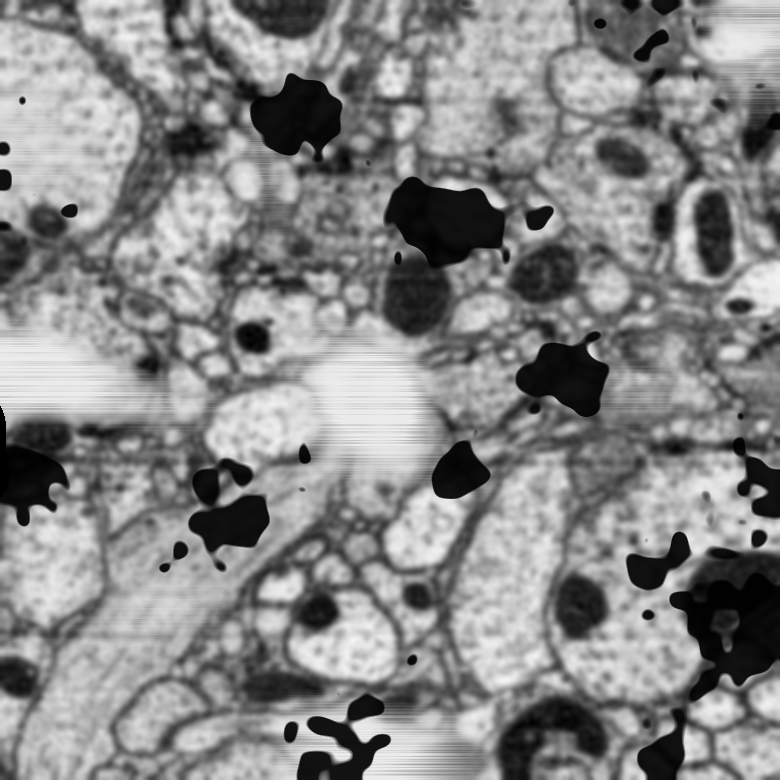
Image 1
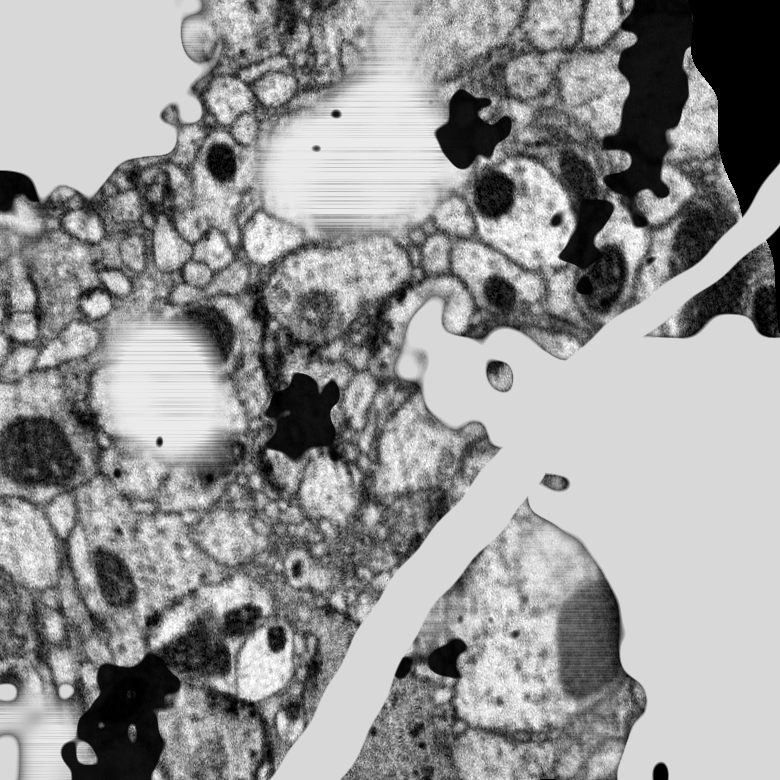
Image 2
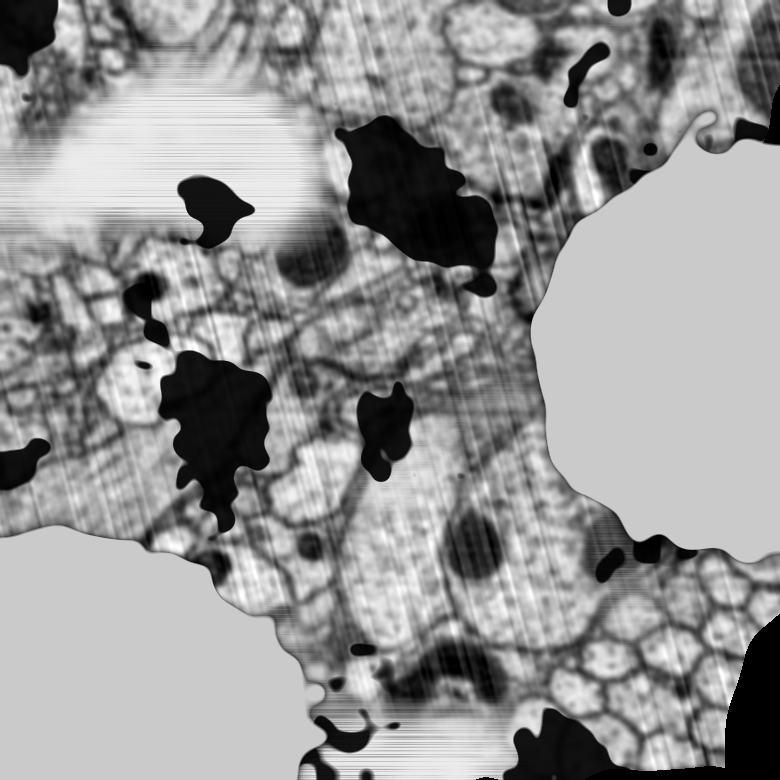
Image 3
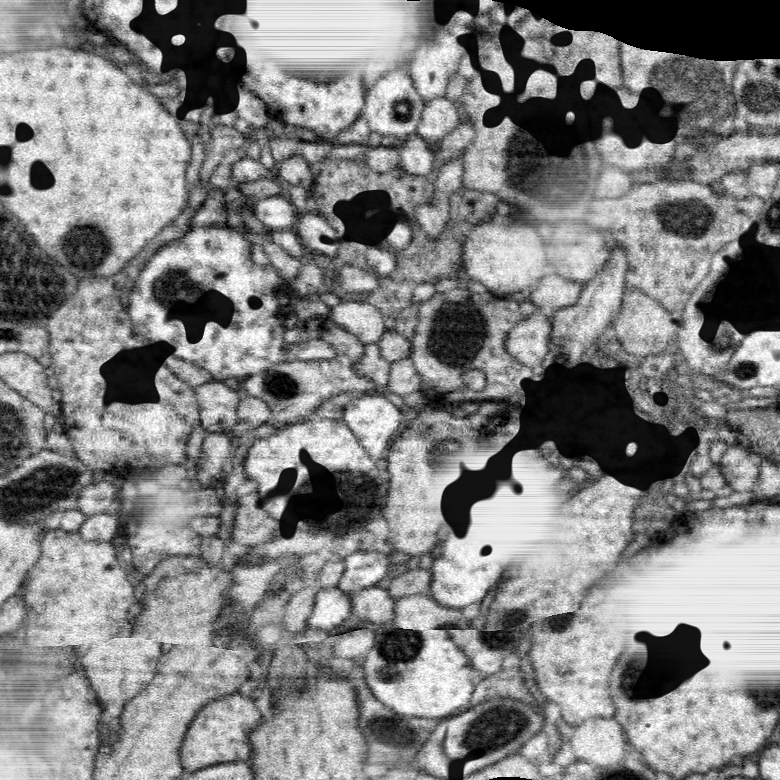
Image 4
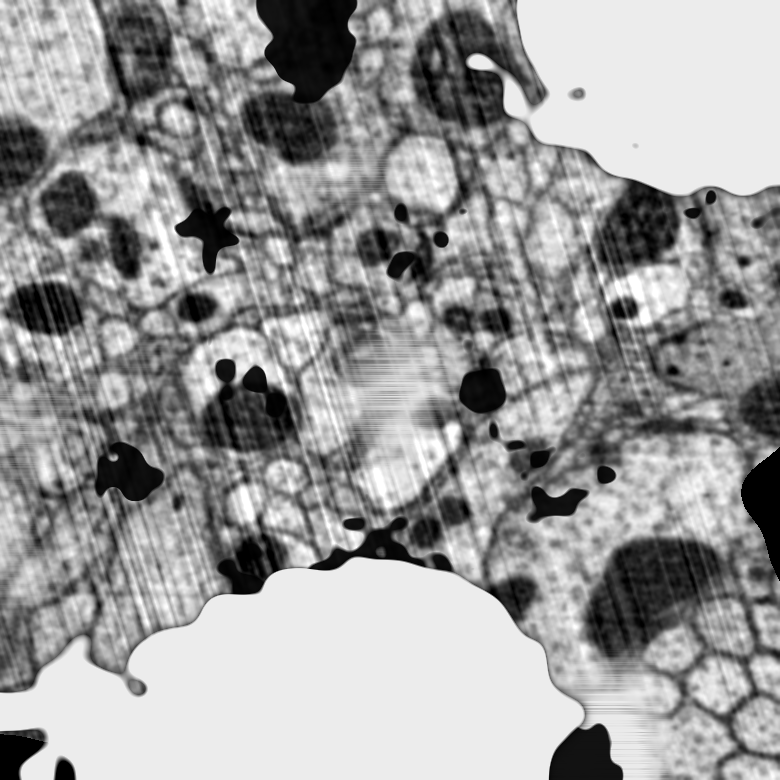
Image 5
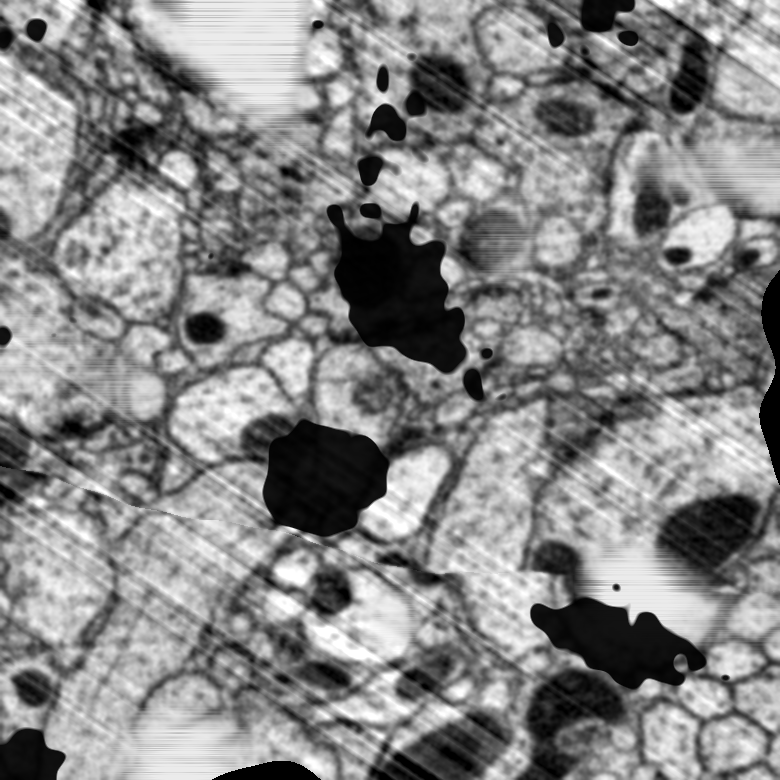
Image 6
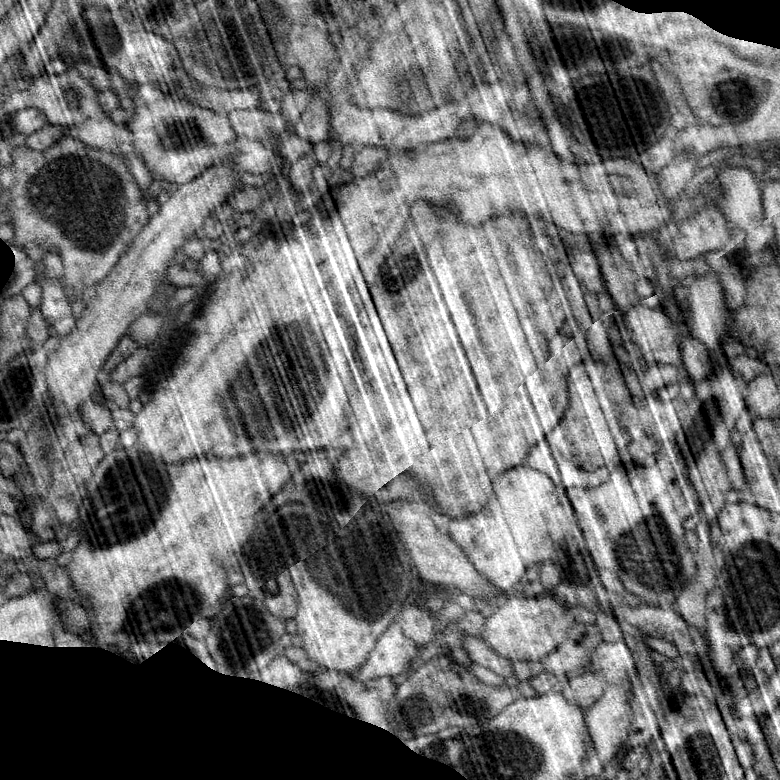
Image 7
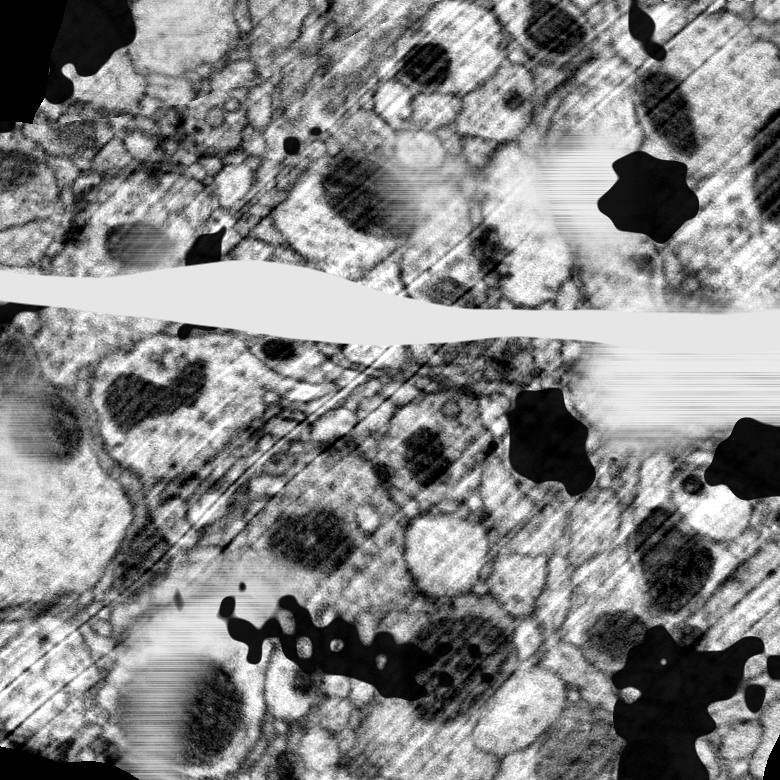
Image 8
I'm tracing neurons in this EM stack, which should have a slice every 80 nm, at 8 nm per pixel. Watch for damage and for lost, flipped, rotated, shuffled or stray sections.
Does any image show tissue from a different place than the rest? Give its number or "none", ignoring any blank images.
7

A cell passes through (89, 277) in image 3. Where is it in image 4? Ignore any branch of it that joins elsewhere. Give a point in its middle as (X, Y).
(218, 404)

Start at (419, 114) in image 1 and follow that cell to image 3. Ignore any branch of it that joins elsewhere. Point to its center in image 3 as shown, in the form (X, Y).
(298, 83)

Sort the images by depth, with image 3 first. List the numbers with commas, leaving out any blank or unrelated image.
3, 1, 6, 2, 4, 8, 5

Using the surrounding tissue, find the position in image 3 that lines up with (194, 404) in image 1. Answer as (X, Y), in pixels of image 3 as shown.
(92, 351)

